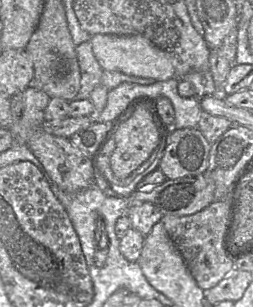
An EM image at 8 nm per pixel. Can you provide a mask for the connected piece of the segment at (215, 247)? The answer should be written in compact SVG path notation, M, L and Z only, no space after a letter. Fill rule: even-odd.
M226 200L214 201L192 215L164 215L161 221L181 254L188 270L203 291L214 287L234 268L234 260L223 250L222 237L228 218L229 205Z

